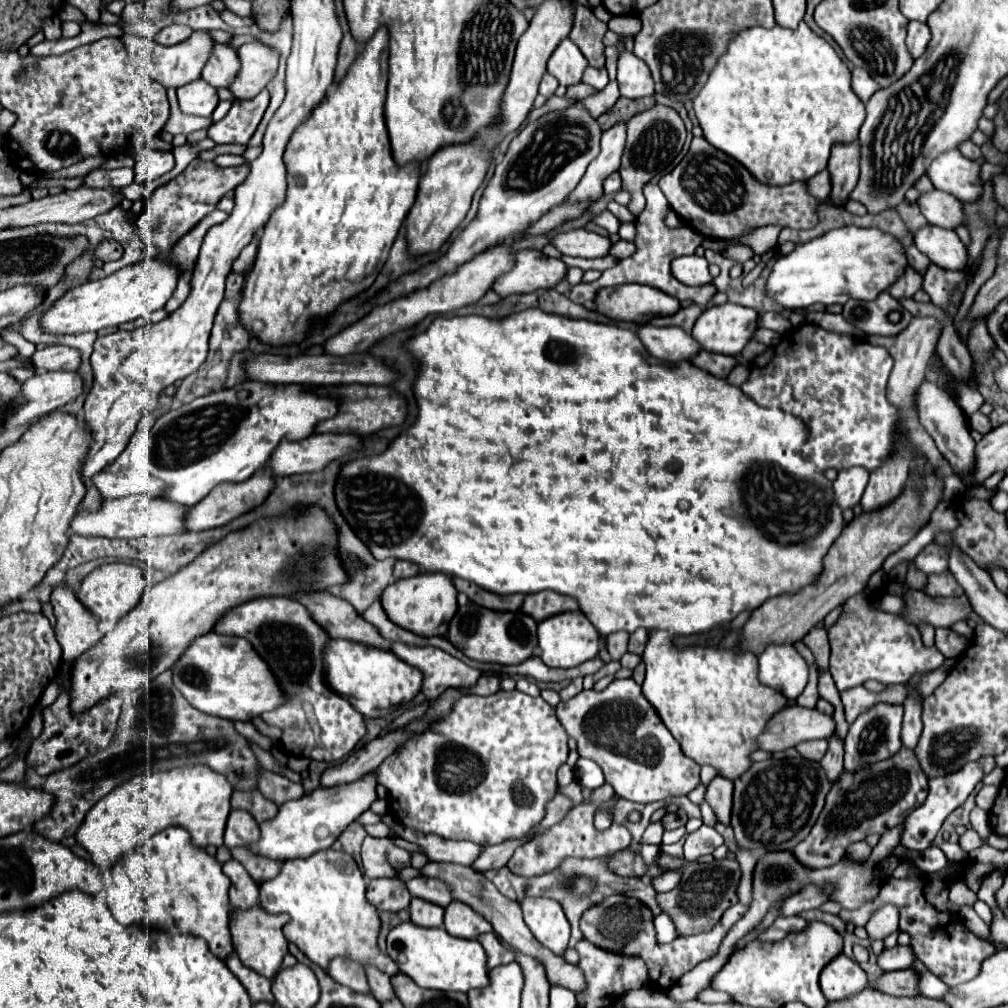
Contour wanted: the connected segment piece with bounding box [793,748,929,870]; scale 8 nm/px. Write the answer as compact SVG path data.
M901 748L891 760L875 764L869 770L843 772L839 784L829 790L827 802L811 834L793 848L793 856L805 868L827 868L843 858L843 848L857 840L865 840L869 834L885 834L899 826L909 812L919 808L927 798L927 778L915 764L913 750Z

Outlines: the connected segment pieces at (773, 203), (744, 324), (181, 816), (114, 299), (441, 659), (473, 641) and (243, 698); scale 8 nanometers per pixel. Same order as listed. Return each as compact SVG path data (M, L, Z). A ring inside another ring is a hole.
M693 138L687 156L673 172L659 180L659 188L683 224L705 238L731 240L741 236L747 228L769 224L797 230L813 228L817 224L817 200L807 194L805 182L793 182L787 186L759 184L745 166L713 148L705 138Z
M739 304L709 306L693 326L693 338L703 350L737 356L757 330L757 312Z
M207 766L139 774L127 784L115 788L115 792L107 794L103 800L99 800L99 804L95 804L95 808L91 808L91 812L85 816L83 826L77 830L75 838L79 846L89 852L89 862L93 866L99 866L102 877L112 880L113 884L111 866L129 850L149 849L151 852L151 848L147 848L151 836L163 832L169 826L185 828L191 836L191 842L199 848L221 848L225 822L231 812L231 794L233 788L231 784L227 784L227 778L211 772L211 768Z
M147 256L141 262L125 266L107 278L91 280L91 284L83 284L83 288L75 288L59 298L43 316L43 330L51 334L79 334L89 330L97 332L107 326L119 326L123 322L137 320L139 316L149 316L151 312L163 308L173 296L179 276L181 270L177 264Z
M395 642L391 646L395 656L399 656L403 662L411 664L413 668L419 668L425 674L423 680L423 694L429 700L435 700L445 688L451 686L471 686L481 676L477 668L467 666L465 662L453 658L451 654L425 646L425 648L411 648L405 644Z
M471 602L461 606L451 618L447 638L471 660L519 664L531 658L537 650L537 622L523 612L497 612Z
M215 632L193 640L187 652L173 664L173 684L197 710L233 722L251 722L263 712L275 710L285 702L285 694L279 688L275 674L253 646L245 638Z

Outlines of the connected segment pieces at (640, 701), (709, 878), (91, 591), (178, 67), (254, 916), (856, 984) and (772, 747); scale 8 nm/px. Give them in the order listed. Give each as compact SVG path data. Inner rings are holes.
M633 678L615 680L603 692L583 690L557 706L557 718L577 740L579 756L597 762L615 794L631 802L657 802L687 796L699 786L701 766L681 752L679 742L661 722Z
M659 854L657 856L659 866L669 872L677 870L681 872L681 882L665 894L657 894L657 904L659 908L673 920L675 928L679 928L679 936L693 936L701 932L709 932L723 912L737 904L737 886L741 880L741 868L737 860L713 860L711 864L701 864L701 862L689 862L685 858L673 858L669 854Z
M113 562L113 564L103 564L103 566L95 568L93 572L89 572L83 578L81 590L79 590L79 600L83 602L85 608L93 610L93 614L97 618L117 622L131 608L135 608L135 604L139 604L143 588L145 588L145 580L143 580L143 570L139 566L125 564L125 562Z
M195 30L183 44L175 44L175 46L161 46L149 38L139 38L139 36L131 36L131 34L123 34L121 42L129 54L131 64L141 68L153 80L159 80L165 88L179 88L187 82L201 78L201 72L215 46L215 40L211 38L211 34L207 30Z
M253 906L247 910L233 910L229 914L229 930L233 936L233 946L235 954L243 960L247 968L253 968L265 978L273 978L279 968L283 956L289 952L287 950L287 940L283 936L283 926L287 924L287 914L269 914L261 906Z
M839 954L831 964L827 964L827 968L823 968L819 982L825 998L831 1002L855 996L869 986L867 974L845 954Z
M793 704L783 708L769 720L767 728L757 738L757 744L761 750L781 752L807 740L829 738L833 732L833 716L823 714L817 708L803 708Z

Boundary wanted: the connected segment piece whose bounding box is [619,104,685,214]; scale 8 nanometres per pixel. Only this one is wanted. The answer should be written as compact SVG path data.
M655 104L651 110L645 110L627 122L627 146L623 152L619 172L623 178L623 190L629 190L633 196L633 200L627 206L633 214L639 214L645 208L645 196L641 192L643 186L673 162L673 158L683 148L683 142L685 124L681 116L673 108L667 108L663 104Z

